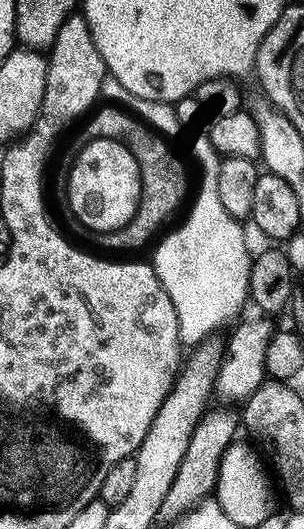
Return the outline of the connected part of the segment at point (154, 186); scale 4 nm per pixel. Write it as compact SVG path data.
M115 102L101 103L83 121L83 124L83 139L85 141L101 140L102 138L117 140L126 146L126 150L130 150L130 154L134 154L134 162L138 162L140 201L138 202L138 210L134 210L134 218L130 218L130 222L126 222L126 226L122 226L118 230L99 233L98 236L101 246L112 251L109 253L136 254L139 248L146 247L148 243L151 245L169 227L168 219L180 207L182 207L181 209L185 207L190 196L190 188L188 192L188 168L184 165L183 158L168 145L171 143L159 132L145 124L143 120L133 115L127 107Z

